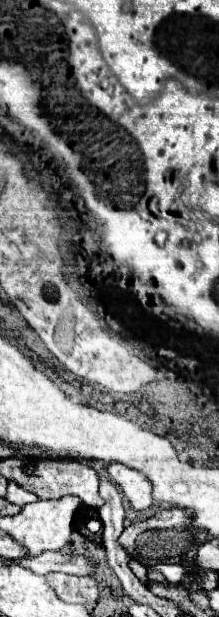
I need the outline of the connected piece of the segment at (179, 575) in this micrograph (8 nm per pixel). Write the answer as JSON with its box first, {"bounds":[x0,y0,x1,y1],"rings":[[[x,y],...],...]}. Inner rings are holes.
{"bounds":[155,564,185,584],"rings":[[[157,564],[155,566],[171,584],[181,584],[185,578],[185,568],[181,564]]]}

